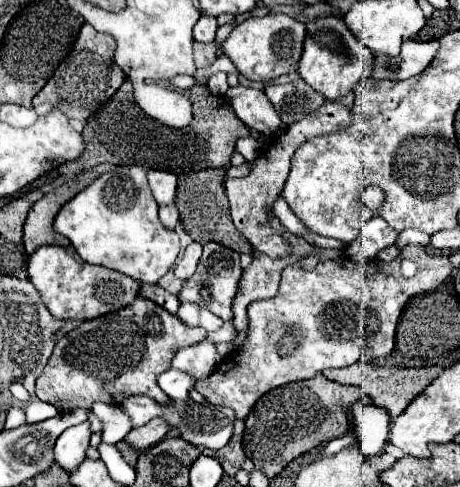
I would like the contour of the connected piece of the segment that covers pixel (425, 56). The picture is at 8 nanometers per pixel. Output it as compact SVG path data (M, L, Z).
M405 41L397 57L383 53L375 55L375 79L409 79L425 71L427 65L435 59L439 41Z

